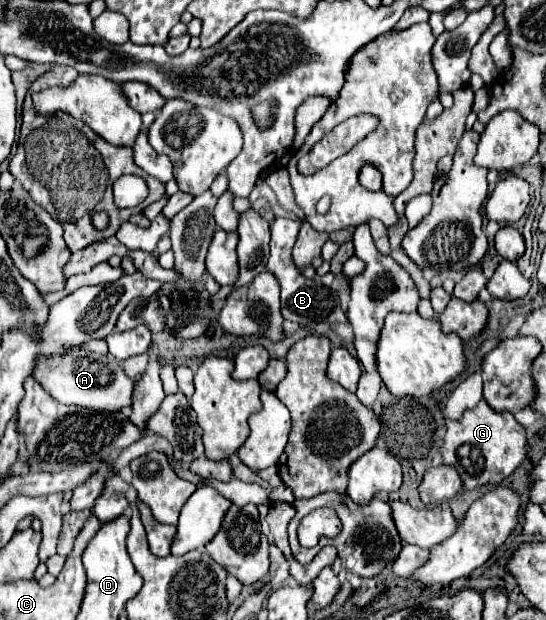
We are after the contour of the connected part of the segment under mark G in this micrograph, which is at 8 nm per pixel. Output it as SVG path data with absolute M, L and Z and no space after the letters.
M484 400L476 408L466 410L462 420L458 420L458 422L446 420L446 428L448 428L448 432L446 432L444 446L440 448L440 452L442 452L444 464L454 466L458 470L466 490L476 490L486 484L500 484L526 460L526 430L522 428L522 424L518 424L510 412L504 412L504 414L494 412Z

